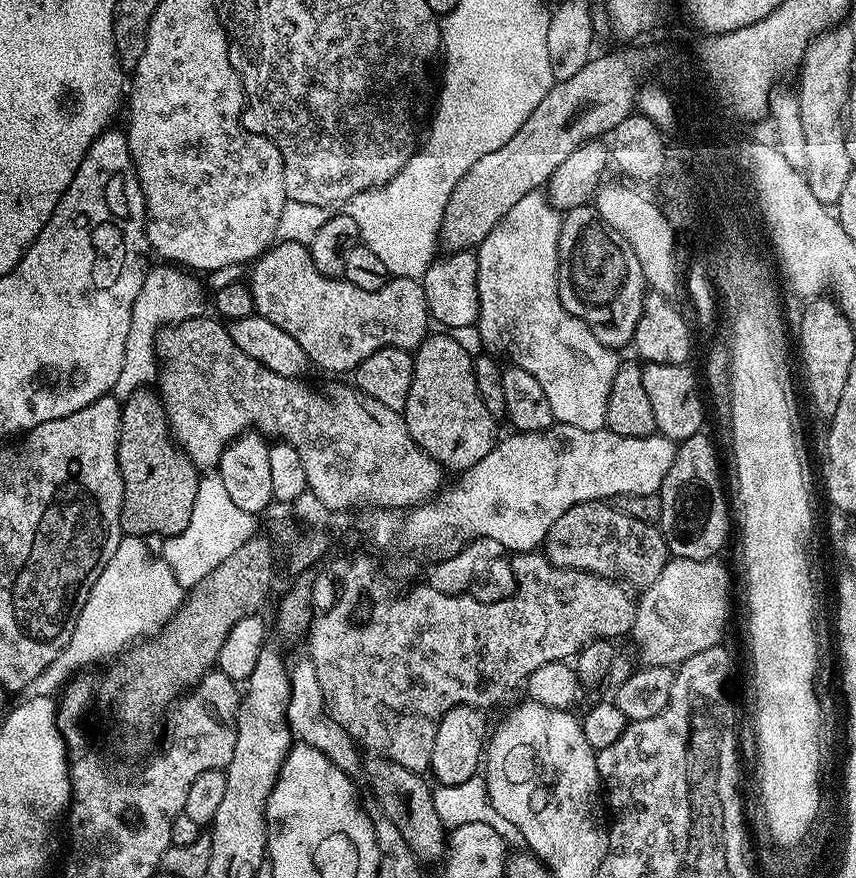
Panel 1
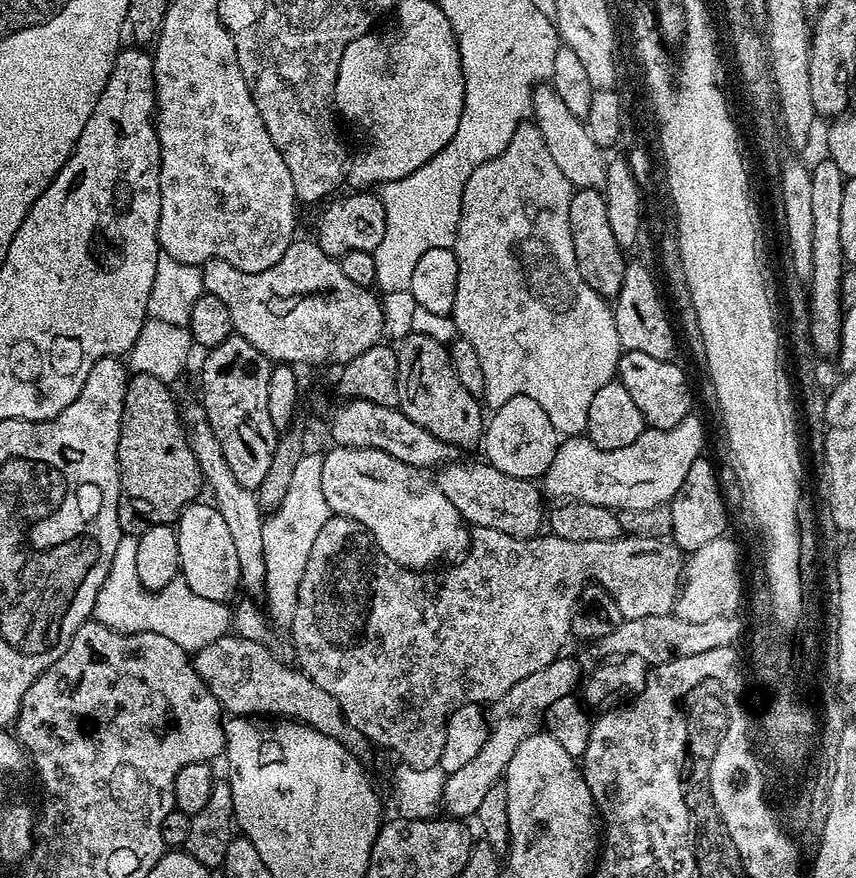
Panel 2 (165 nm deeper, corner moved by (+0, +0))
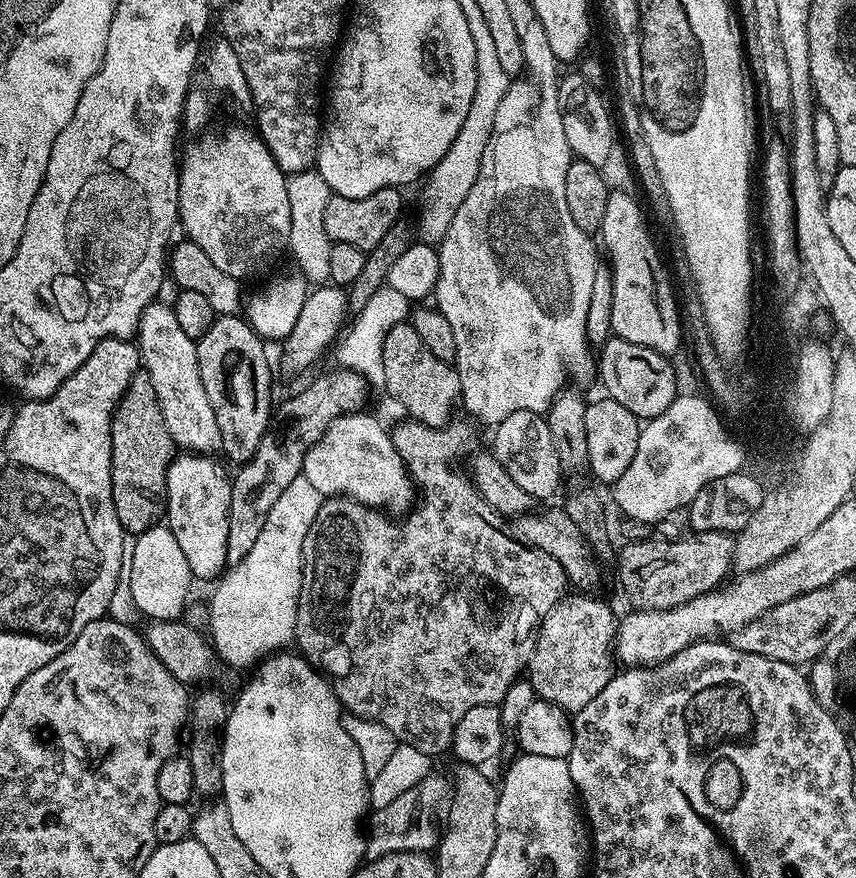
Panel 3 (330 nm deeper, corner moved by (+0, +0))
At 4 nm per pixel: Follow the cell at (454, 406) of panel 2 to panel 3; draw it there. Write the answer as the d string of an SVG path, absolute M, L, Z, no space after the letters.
M410 322L394 325L382 347L382 363L385 370L383 387L405 408L413 420L431 428L442 428L453 419L452 411L461 403L460 383L455 367L442 358L434 358L426 350L426 342L418 338L418 330Z

